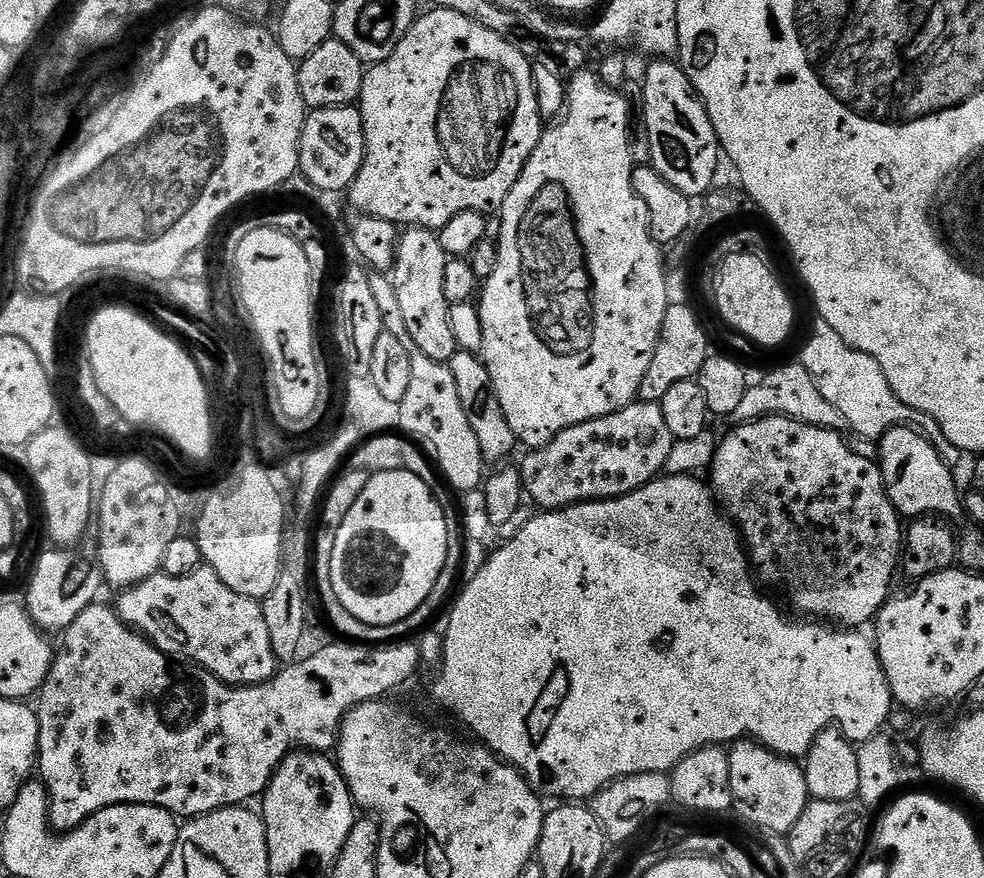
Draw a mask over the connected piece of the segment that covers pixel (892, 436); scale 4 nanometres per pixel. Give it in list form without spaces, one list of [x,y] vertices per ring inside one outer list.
[[[911,426],[891,428],[878,441],[878,463],[890,502],[904,518],[939,516],[953,518],[961,515],[962,492],[956,489],[953,469],[938,454],[921,432]]]

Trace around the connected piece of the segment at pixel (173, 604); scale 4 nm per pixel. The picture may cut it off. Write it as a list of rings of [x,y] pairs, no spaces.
[[[201,566],[181,576],[171,576],[161,570],[138,582],[133,588],[123,589],[119,596],[120,601],[115,601],[114,607],[129,626],[136,629],[141,636],[148,637],[168,656],[199,664],[224,684],[264,684],[278,671],[278,661],[270,646],[270,630],[266,626],[263,603],[246,594],[238,594],[238,590],[230,590],[230,586],[226,586],[226,582],[222,582],[222,578],[218,578],[218,574],[214,574],[210,567]]]

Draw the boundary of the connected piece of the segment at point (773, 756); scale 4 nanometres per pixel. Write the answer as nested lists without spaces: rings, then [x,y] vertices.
[[[751,738],[735,741],[727,749],[727,754],[730,762],[730,790],[735,811],[740,811],[750,823],[757,824],[768,832],[780,832],[776,834],[791,832],[794,822],[802,818],[802,810],[806,810],[810,802],[803,767],[795,759],[779,756],[777,752],[771,752],[769,748],[757,744]]]

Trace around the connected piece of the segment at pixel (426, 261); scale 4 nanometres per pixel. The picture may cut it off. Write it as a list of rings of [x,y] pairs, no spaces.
[[[405,227],[396,243],[396,261],[390,273],[394,294],[398,294],[398,307],[410,330],[410,338],[426,354],[426,358],[448,359],[458,347],[451,329],[450,305],[445,293],[446,262],[450,257],[442,250],[440,237],[427,228]]]

